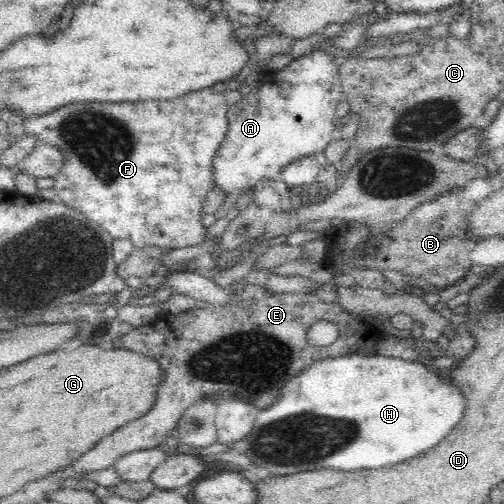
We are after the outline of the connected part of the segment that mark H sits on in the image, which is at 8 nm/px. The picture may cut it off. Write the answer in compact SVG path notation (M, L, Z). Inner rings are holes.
M348 354L314 361L282 388L274 404L259 411L252 430L233 448L248 456L252 469L264 468L276 475L319 468L368 470L404 462L436 446L462 418L464 395L450 384L444 372L430 371L421 360Z

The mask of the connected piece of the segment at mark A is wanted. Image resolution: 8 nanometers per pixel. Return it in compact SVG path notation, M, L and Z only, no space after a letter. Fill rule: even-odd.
M314 50L304 53L302 56L290 60L288 65L285 65L284 68L278 70L278 72L271 72L269 76L269 81L266 79L262 80L262 85L258 86L257 89L250 91L248 94L244 95L242 100L237 104L232 104L228 106L228 132L224 136L225 140L222 140L222 144L218 146L216 154L214 155L214 183L215 186L218 186L224 192L236 192L242 190L247 192L250 188L258 189L259 182L262 180L275 181L279 179L282 170L288 165L291 164L295 159L303 158L302 156L314 156L317 152L323 152L326 149L328 144L331 144L334 140L332 133L334 132L335 125L333 121L335 119L337 105L339 102L344 99L344 94L342 90L339 66L334 63L334 56L332 54L327 54L326 51Z

